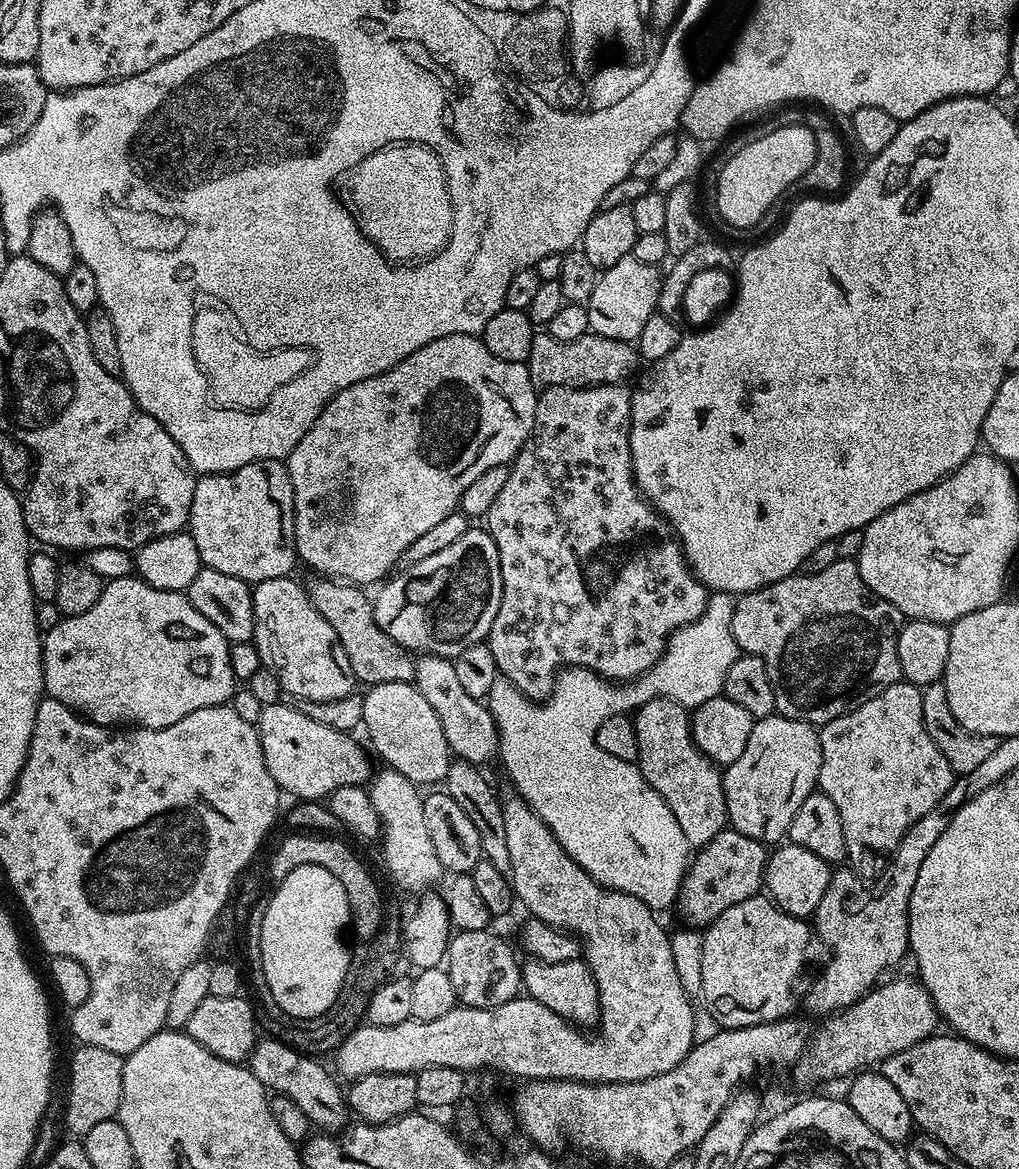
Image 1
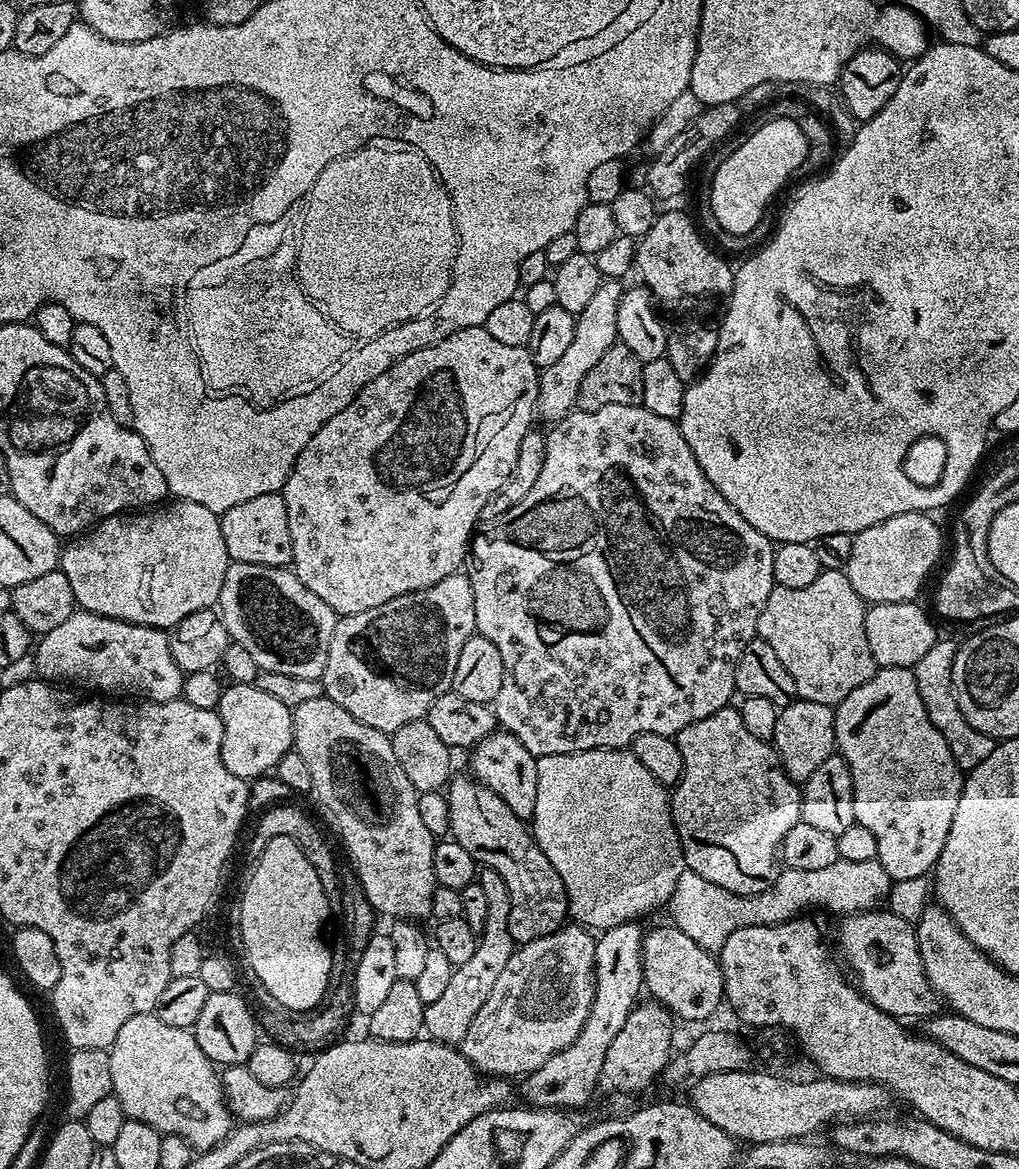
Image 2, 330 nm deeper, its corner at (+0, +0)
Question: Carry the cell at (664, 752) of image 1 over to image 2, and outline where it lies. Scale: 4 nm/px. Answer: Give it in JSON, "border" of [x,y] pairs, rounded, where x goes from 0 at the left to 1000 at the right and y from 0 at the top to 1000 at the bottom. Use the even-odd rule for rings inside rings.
{"border":[[[715,604],[705,607],[701,611],[697,611],[695,614],[689,614],[685,618],[673,621],[661,632],[666,644],[669,645],[669,664],[666,671],[658,675],[658,687],[659,689],[659,702],[667,718],[667,726],[671,731],[672,743],[681,748],[689,748],[689,751],[693,751],[693,754],[701,754],[701,758],[709,758],[709,761],[716,761],[720,765],[739,766],[748,761],[752,761],[762,754],[765,722],[771,717],[771,713],[775,713],[775,707],[786,704],[786,672],[769,661],[769,656],[765,654],[765,647],[757,636],[748,631],[740,631],[740,628],[736,628],[736,624],[732,624],[732,621],[728,621],[725,605]]]}

